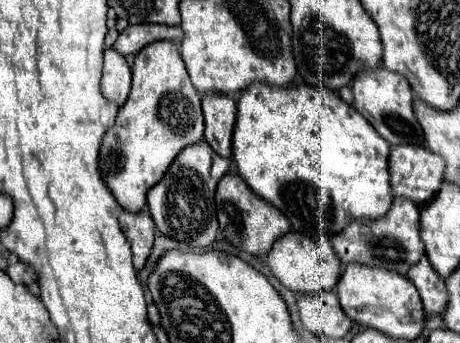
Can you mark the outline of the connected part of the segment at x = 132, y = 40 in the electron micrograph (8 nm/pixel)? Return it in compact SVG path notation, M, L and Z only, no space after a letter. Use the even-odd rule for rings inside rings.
M154 23L128 25L126 31L122 31L118 35L112 49L118 51L120 55L130 55L130 53L138 53L144 45L148 45L148 43L152 43L156 39L180 41L182 39L182 29L178 25L168 27L168 25L154 25Z

